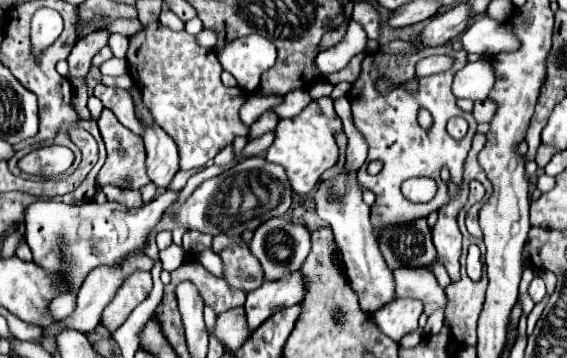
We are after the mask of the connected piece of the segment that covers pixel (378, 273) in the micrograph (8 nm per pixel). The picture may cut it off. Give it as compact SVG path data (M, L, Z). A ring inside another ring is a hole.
M342 170L336 178L322 180L314 190L314 204L318 216L326 220L334 232L334 240L342 252L348 280L360 298L360 308L366 312L376 312L394 298L394 282L378 250L374 228L370 222L370 206L362 200L362 188L356 180L356 172Z

